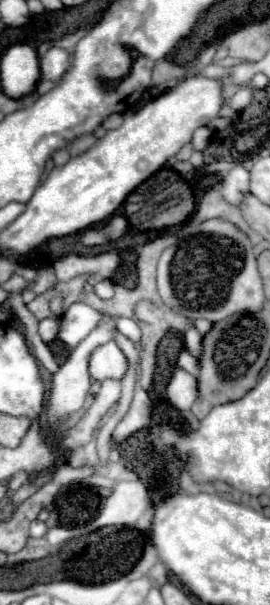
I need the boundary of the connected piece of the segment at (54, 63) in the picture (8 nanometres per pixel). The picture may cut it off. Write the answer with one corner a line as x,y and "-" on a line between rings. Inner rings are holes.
50,48
44,58
40,60
40,70
42,70
42,78
50,80
50,82
60,82
60,78
66,74
70,66
70,56
64,48

